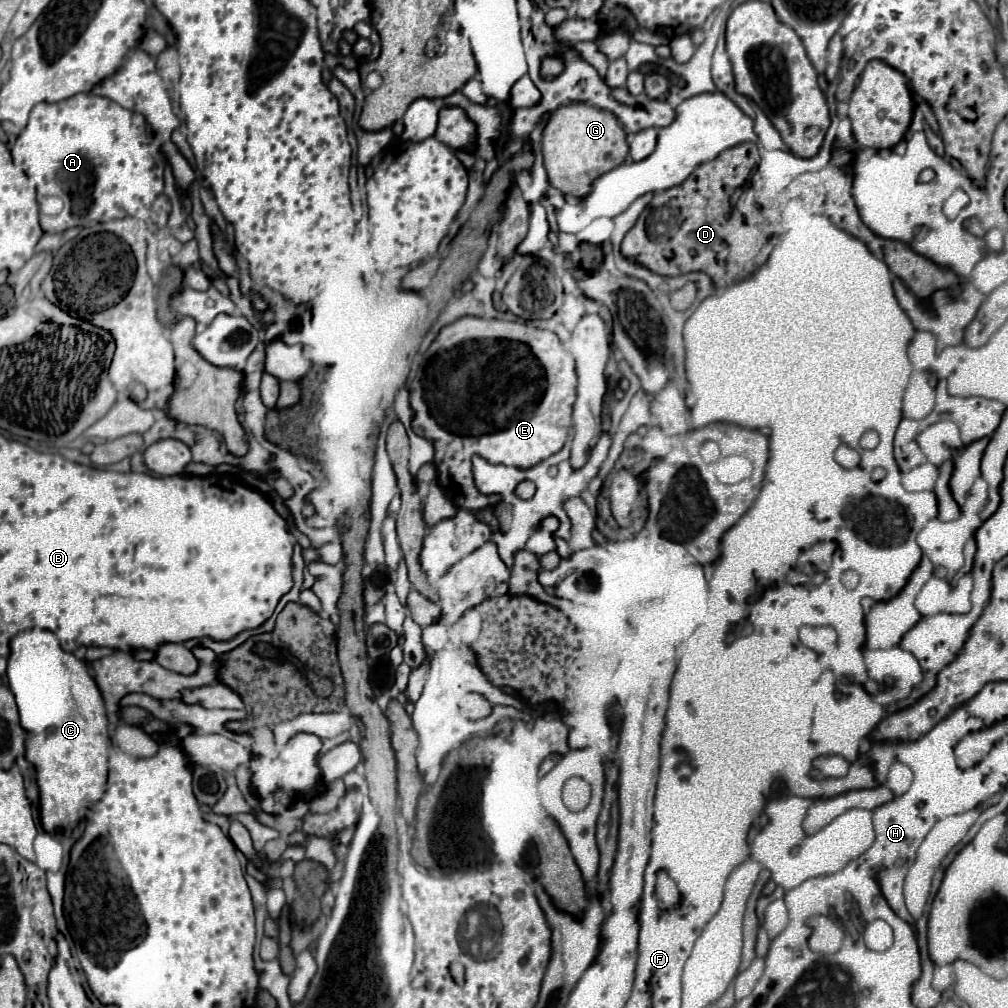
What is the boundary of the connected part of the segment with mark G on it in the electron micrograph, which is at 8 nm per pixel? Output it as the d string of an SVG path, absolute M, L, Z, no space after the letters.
M569 104L559 106L559 110L553 112L549 122L545 124L541 150L543 150L543 166L547 168L551 184L565 196L583 198L585 194L589 194L595 178L623 164L627 144L625 144L625 132L621 136L621 126L611 112L591 108L585 104Z

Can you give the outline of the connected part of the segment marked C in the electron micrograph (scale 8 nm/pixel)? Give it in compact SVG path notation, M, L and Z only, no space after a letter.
M25 630L19 632L13 640L11 640L11 656L7 662L7 684L11 688L11 692L15 694L15 702L19 708L19 716L21 716L21 726L29 732L27 736L27 760L35 766L37 770L37 784L39 784L39 806L41 806L41 826L45 832L55 834L55 832L63 832L63 830L71 830L79 824L79 820L85 816L87 808L97 802L103 792L105 792L105 784L107 784L107 752L109 752L109 720L107 720L107 712L105 712L105 704L103 704L103 696L95 684L95 680L91 678L87 666L83 660L77 660L73 654L63 652L59 646L59 640L55 638L55 634L51 634L49 630Z

